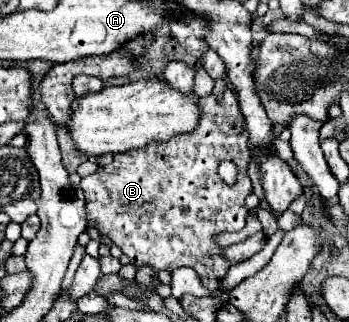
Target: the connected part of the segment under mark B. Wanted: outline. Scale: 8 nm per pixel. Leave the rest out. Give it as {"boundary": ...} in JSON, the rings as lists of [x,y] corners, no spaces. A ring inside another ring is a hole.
{"boundary":[[[225,90],[221,100],[215,100],[213,96],[205,96],[201,100],[203,118],[195,132],[175,136],[163,144],[151,144],[141,150],[115,154],[109,166],[81,178],[81,188],[85,192],[89,224],[95,226],[99,234],[109,236],[137,268],[149,264],[157,270],[171,272],[179,266],[191,266],[199,274],[207,290],[217,290],[221,278],[231,266],[249,260],[265,246],[265,234],[255,234],[253,238],[227,248],[215,244],[217,234],[237,232],[245,226],[245,198],[251,194],[251,178],[247,174],[251,156],[247,150],[247,130],[243,128],[245,122],[237,102],[237,94],[233,90]],[[223,160],[231,160],[237,166],[237,182],[233,186],[227,186],[217,174],[217,164]]]}

